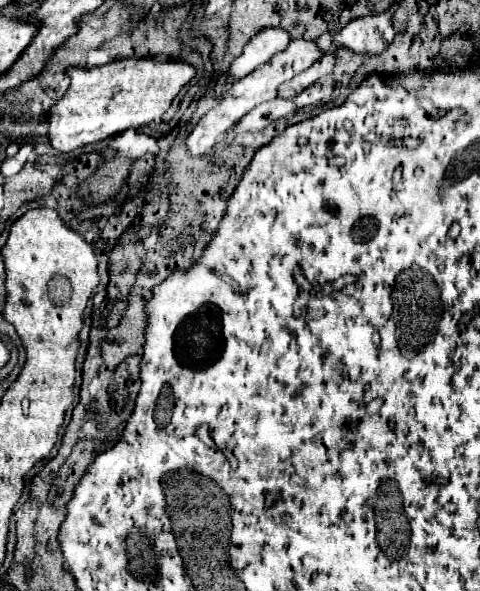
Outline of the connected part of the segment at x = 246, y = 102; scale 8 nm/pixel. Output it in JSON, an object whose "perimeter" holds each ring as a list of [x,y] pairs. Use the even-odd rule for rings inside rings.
{"perimeter":[[[291,40],[289,48],[281,54],[277,54],[271,62],[259,66],[255,72],[251,72],[249,76],[245,76],[243,80],[239,80],[219,102],[219,106],[215,104],[203,118],[201,122],[191,130],[191,134],[187,136],[187,154],[189,156],[201,156],[207,150],[213,148],[213,144],[239,120],[243,118],[249,110],[253,110],[255,106],[259,106],[261,102],[269,102],[277,98],[277,88],[283,82],[289,82],[293,76],[305,72],[307,68],[313,66],[313,62],[317,62],[321,56],[325,56],[325,52],[315,44],[315,42],[307,42],[307,40]]]}

